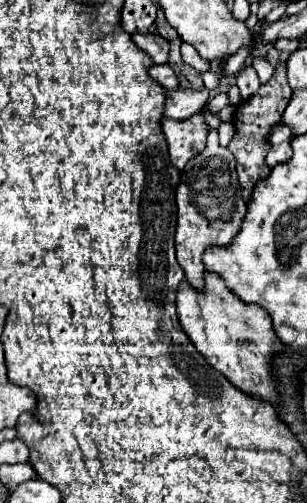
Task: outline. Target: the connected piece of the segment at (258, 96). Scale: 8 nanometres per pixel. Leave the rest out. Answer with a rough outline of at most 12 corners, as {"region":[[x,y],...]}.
{"region":[[285,63],[233,117],[245,201],[267,177],[271,127],[291,97]]}

